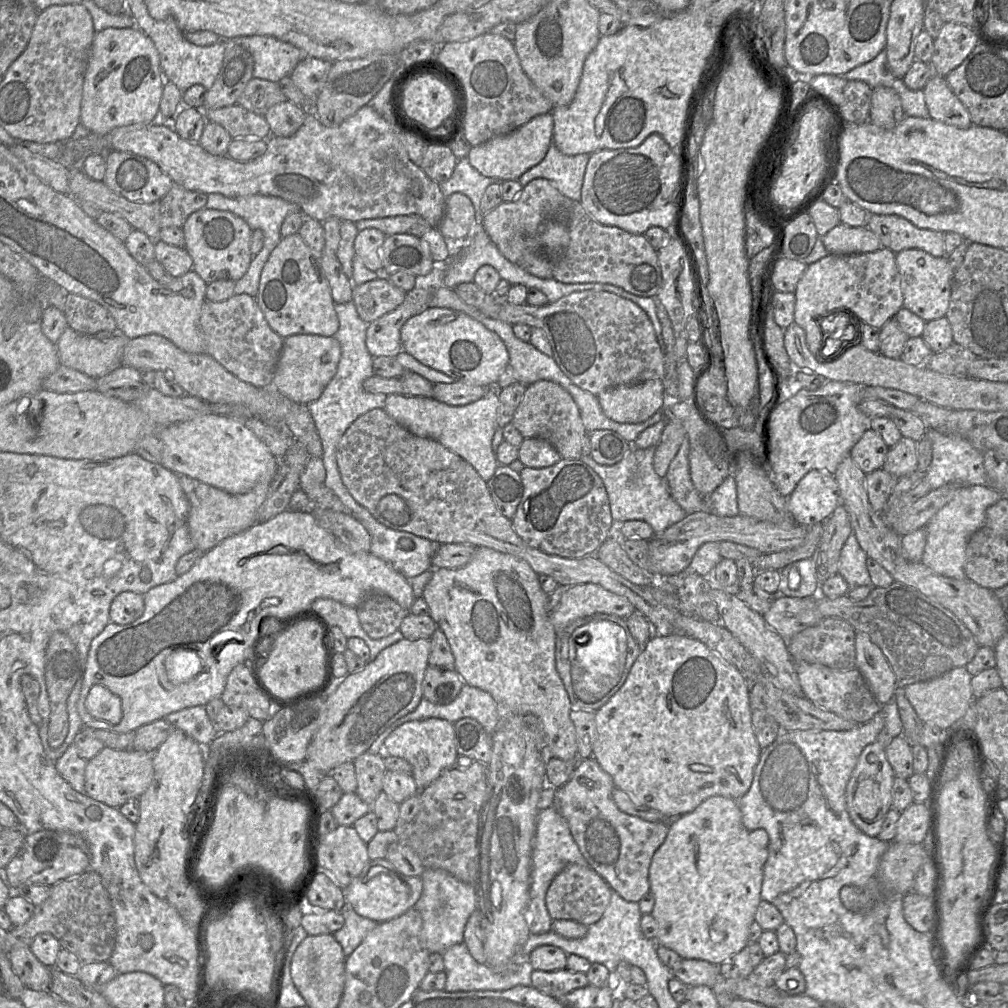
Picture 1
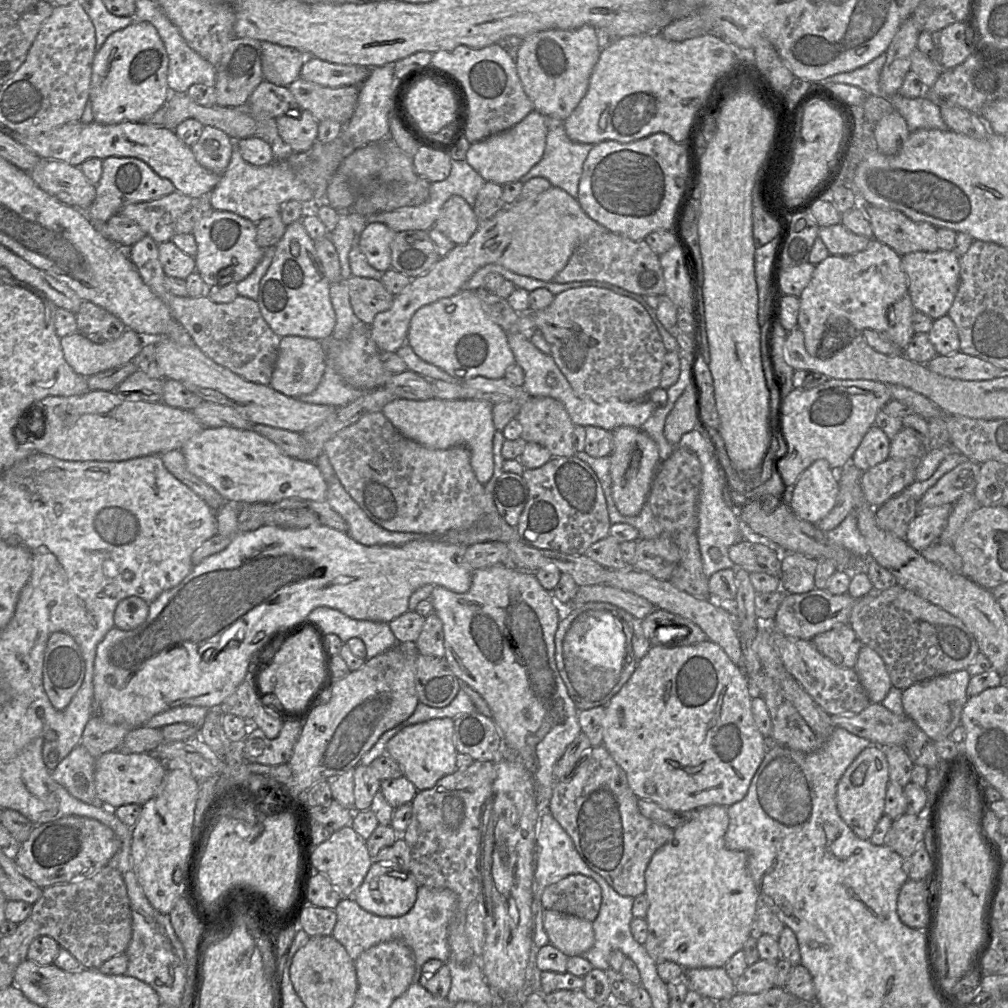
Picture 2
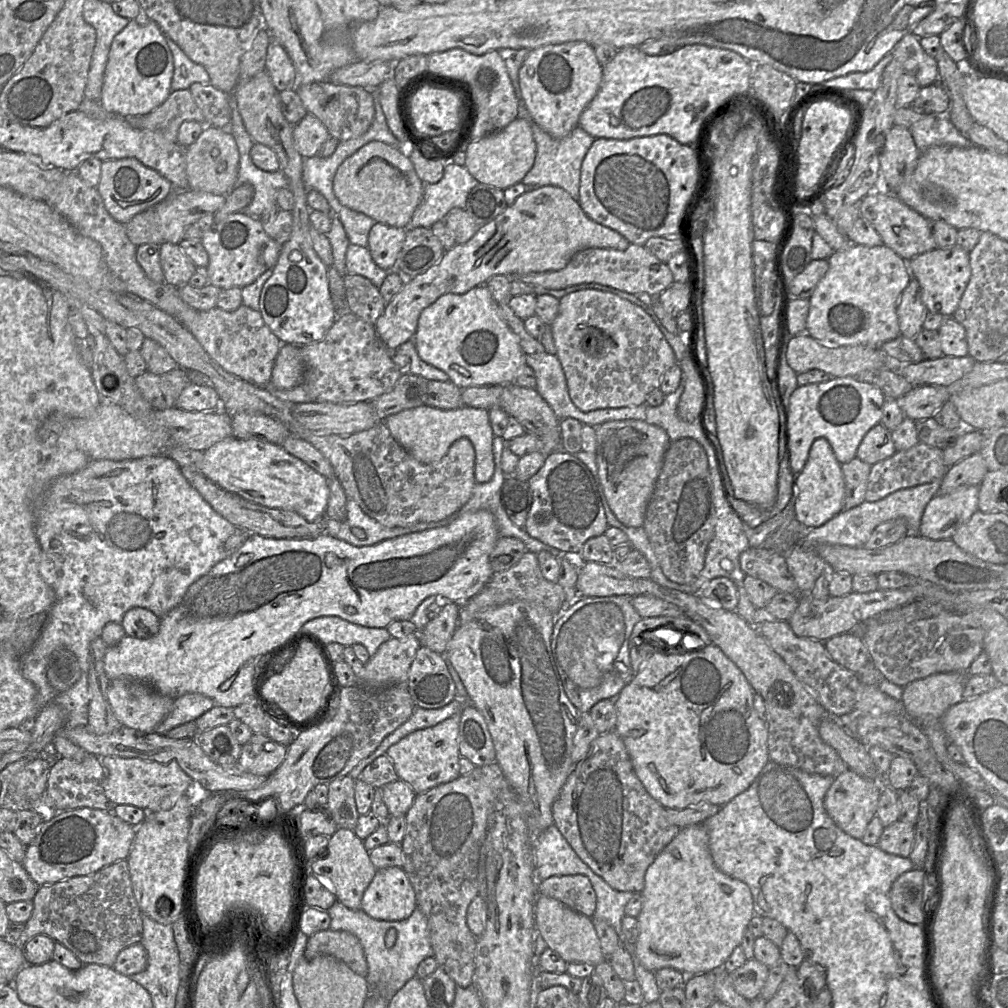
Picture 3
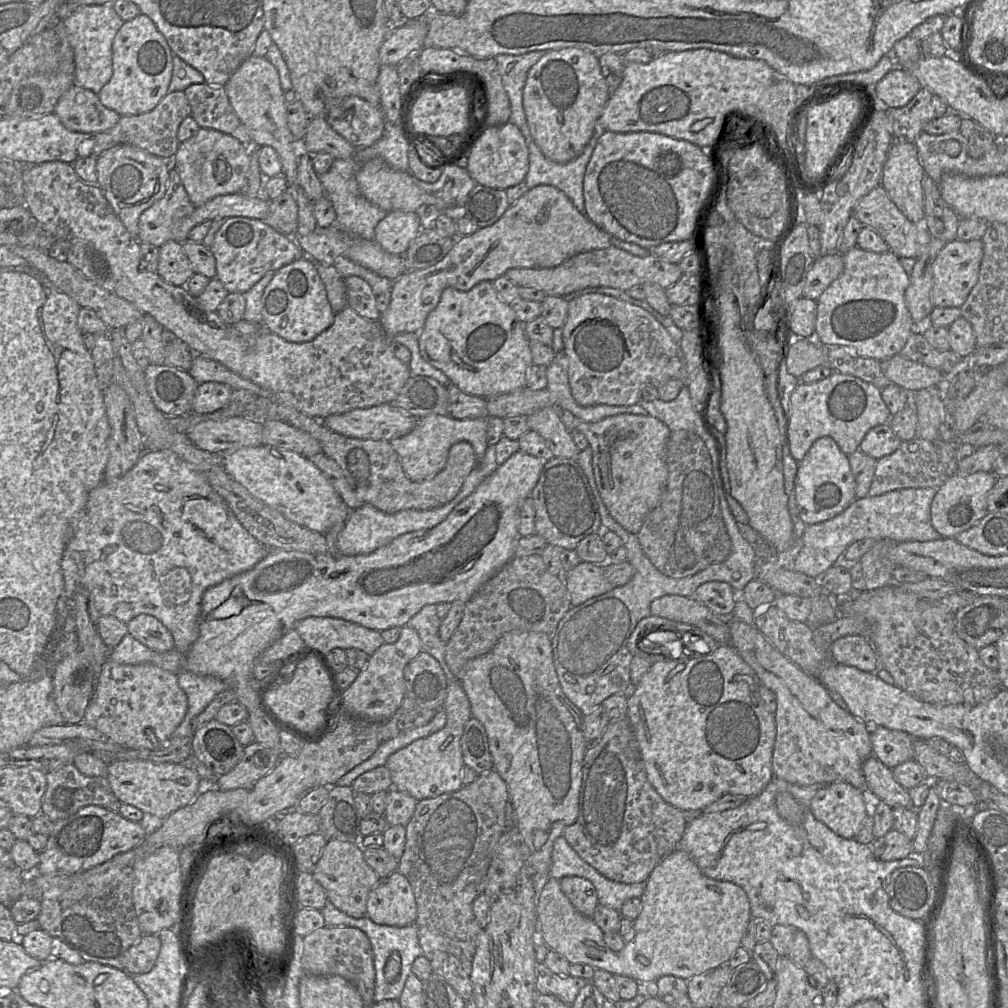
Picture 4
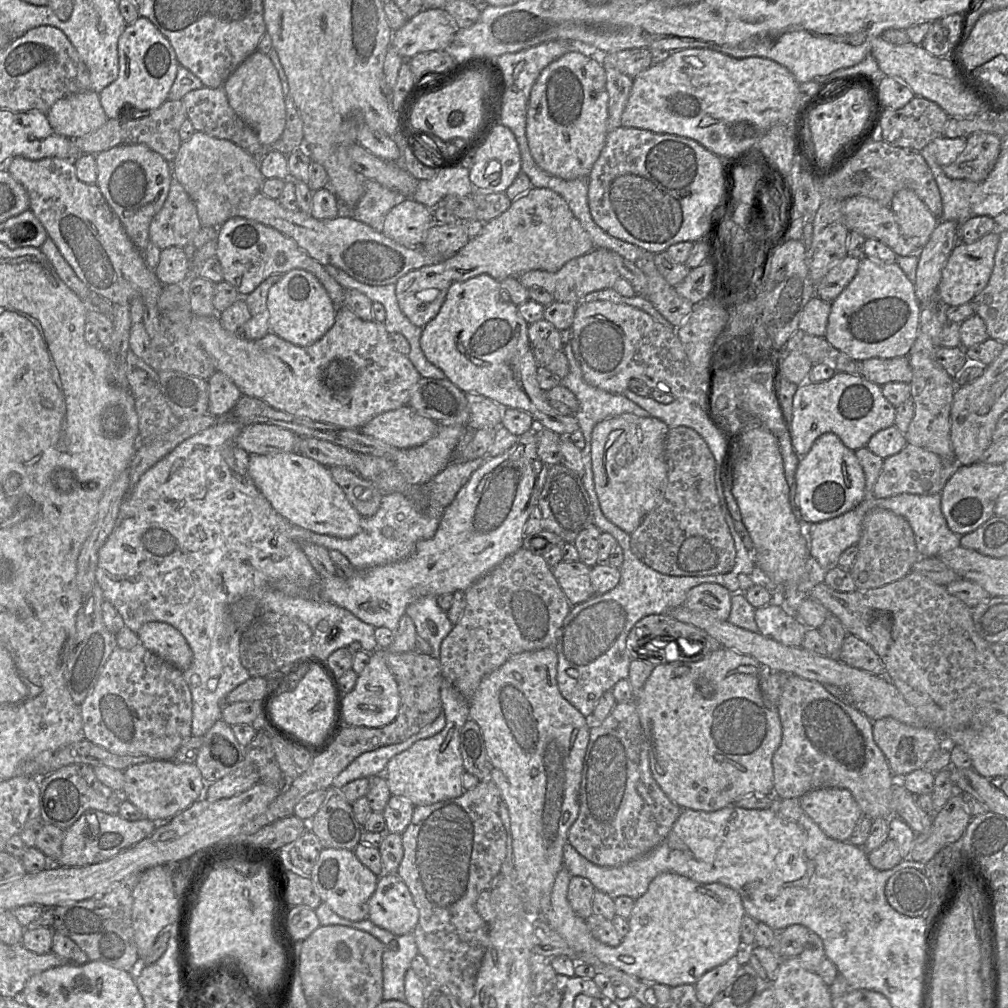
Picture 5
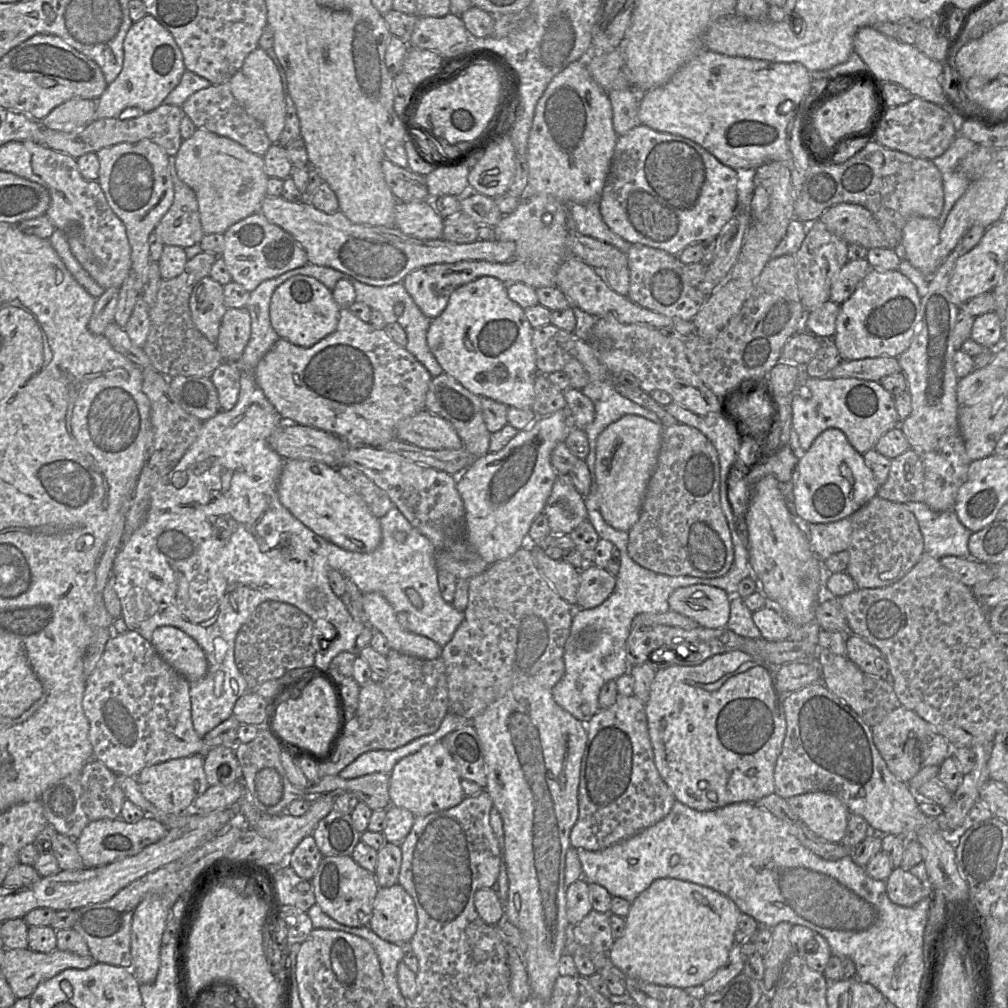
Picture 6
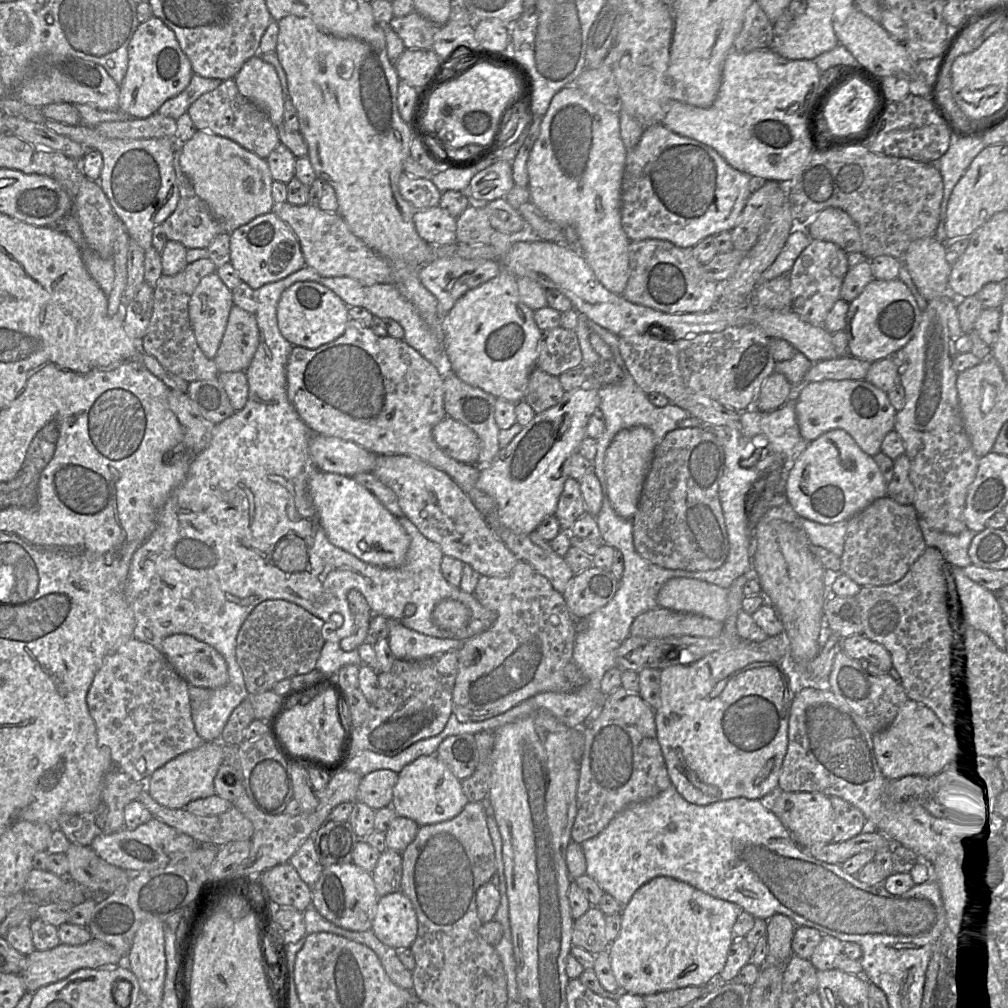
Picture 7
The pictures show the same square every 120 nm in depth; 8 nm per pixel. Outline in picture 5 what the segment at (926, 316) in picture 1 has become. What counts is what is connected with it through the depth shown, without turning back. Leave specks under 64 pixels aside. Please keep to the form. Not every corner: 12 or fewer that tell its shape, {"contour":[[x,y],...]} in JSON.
{"contour":[[999,230],[959,242],[937,293],[949,306],[969,303],[987,285]]}

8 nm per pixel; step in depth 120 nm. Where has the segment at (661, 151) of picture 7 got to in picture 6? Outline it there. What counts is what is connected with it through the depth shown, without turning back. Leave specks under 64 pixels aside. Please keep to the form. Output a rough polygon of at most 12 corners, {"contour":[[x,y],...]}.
{"contour":[[680,135],[618,137],[615,234],[678,255],[739,211],[740,172]]}

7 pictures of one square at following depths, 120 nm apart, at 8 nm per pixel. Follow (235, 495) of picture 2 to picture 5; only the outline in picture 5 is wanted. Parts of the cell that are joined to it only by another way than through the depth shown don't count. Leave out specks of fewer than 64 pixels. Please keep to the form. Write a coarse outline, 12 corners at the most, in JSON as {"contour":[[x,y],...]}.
{"contour":[[297,453],[250,454],[272,507],[350,538],[363,517],[328,467]]}

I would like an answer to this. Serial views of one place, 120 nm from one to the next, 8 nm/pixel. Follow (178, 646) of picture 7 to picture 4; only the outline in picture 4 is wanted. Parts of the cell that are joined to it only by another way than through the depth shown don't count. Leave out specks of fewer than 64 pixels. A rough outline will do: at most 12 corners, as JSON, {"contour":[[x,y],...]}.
{"contour":[[140,614],[128,633],[148,648],[175,648],[172,633],[156,617]]}

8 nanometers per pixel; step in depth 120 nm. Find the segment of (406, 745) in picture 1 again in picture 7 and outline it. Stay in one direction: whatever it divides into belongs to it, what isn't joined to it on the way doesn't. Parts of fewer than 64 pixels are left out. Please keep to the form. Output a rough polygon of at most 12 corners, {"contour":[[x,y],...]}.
{"contour":[[436,755],[399,772],[392,807],[421,827],[468,802]]}

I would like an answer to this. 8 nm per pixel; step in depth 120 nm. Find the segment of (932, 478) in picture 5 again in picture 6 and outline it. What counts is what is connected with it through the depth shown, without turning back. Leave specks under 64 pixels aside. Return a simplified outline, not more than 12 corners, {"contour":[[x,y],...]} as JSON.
{"contour":[[911,448],[891,459],[877,496],[924,502],[924,467]]}

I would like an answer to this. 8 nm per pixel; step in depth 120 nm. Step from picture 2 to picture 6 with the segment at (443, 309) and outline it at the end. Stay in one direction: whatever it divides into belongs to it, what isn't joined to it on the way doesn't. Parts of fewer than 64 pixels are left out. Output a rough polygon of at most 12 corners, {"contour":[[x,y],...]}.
{"contour":[[507,285],[455,289],[427,343],[471,393],[532,409],[534,328]]}

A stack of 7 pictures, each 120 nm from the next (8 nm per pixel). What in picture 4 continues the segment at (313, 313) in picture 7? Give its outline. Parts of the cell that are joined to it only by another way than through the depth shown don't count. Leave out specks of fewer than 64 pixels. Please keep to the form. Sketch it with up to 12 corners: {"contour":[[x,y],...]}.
{"contour":[[315,262],[275,271],[262,324],[293,343],[330,327],[335,313]]}

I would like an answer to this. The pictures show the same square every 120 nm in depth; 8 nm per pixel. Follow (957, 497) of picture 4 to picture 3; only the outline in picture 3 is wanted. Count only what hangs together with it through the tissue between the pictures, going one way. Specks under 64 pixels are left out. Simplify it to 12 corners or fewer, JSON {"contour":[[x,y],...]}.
{"contour":[[979,486],[936,494],[919,535],[951,539],[978,510]]}

